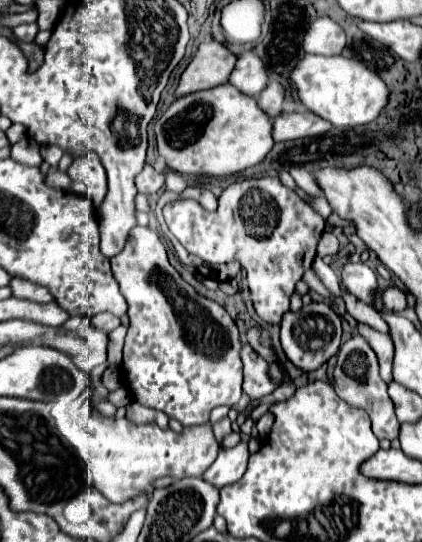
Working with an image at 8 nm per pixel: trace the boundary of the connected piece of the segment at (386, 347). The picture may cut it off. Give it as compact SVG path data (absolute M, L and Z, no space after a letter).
M356 323L354 333L364 337L366 343L376 351L376 357L378 357L378 363L380 363L380 377L386 383L390 383L392 381L392 357L394 357L392 339L386 333L380 333L366 323Z

